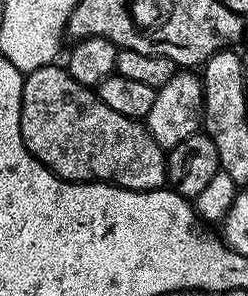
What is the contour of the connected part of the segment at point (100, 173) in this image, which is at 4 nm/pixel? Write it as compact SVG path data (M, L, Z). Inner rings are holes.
M54 64L25 75L21 101L21 135L23 144L52 174L67 182L111 182L128 190L160 190L166 185L166 151L162 150L144 121L122 116L107 108L90 87L79 84L68 69Z

